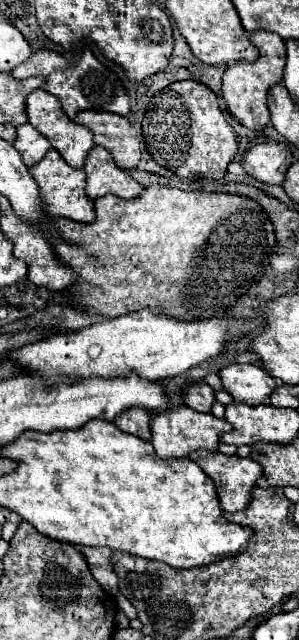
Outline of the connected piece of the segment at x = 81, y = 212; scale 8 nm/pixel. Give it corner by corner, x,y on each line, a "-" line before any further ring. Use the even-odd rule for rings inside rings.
50,149
46,153
46,157
40,161
40,165
34,165
30,169
32,177
36,179
38,187
40,187
40,195
44,201
44,209
52,215
52,217
66,217
72,221
80,221
80,223
92,223
96,213
94,213
94,201
86,195
86,173
82,169
74,169
70,167
56,149

